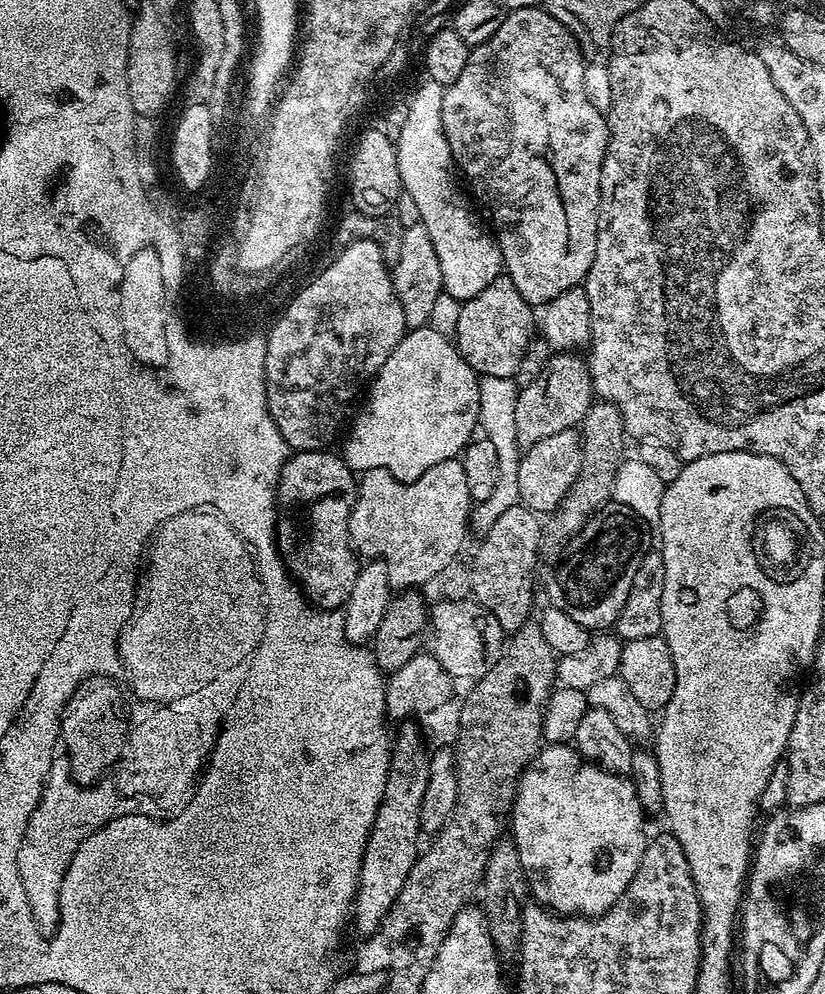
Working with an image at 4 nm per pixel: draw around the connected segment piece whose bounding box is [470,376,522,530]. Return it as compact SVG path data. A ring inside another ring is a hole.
M480 376L478 380L479 393L479 419L478 428L483 439L494 442L494 451L498 454L498 486L485 500L479 501L473 507L470 524L473 529L486 530L498 522L498 517L506 510L520 504L520 491L518 490L518 466L522 450L518 446L518 434L514 427L514 406L518 387L515 379L494 378L493 376Z

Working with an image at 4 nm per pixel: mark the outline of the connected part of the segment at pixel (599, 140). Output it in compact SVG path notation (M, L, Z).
M543 7L514 8L505 15L502 26L486 38L486 42L475 45L466 58L466 66L458 78L444 89L442 98L442 130L446 134L446 142L450 142L453 161L459 175L466 181L467 187L472 187L471 195L476 195L475 203L488 211L491 231L494 233L496 245L500 247L500 259L506 269L506 275L514 282L518 294L528 304L542 306L550 298L562 294L566 290L577 287L588 275L590 266L594 262L594 250L598 238L598 202L600 201L600 171L608 145L608 122L603 111L596 109L594 101L588 97L588 88L584 85L584 68L586 61L580 53L576 40L558 22L558 18L551 16Z

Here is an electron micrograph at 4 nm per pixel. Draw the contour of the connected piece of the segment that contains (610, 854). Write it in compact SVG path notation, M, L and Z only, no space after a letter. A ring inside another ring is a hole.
M571 743L548 744L541 747L540 751L532 757L530 766L525 767L524 771L520 773L520 779L516 782L516 800L512 804L510 813L510 832L512 828L510 836L522 858L525 873L532 875L533 872L534 875L544 879L544 884L548 887L554 903L561 904L564 907L561 909L567 910L569 913L595 918L601 916L606 910L610 910L610 906L614 906L614 902L618 902L618 898L626 890L626 886L630 886L630 878L634 878L634 874L638 870L638 862L642 862L644 853L646 843L644 820L646 821L646 813L636 797L636 787L633 786L627 775L608 772L605 768L598 767L592 761L584 759Z

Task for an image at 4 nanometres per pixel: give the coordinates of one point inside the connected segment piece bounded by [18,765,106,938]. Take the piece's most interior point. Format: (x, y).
(63, 815)

